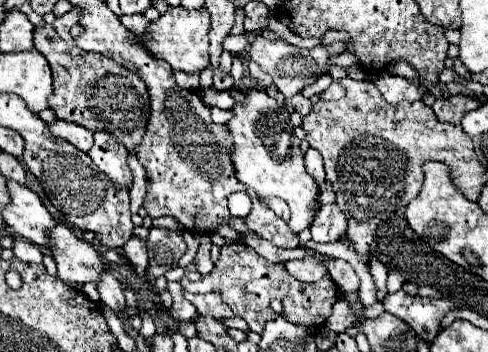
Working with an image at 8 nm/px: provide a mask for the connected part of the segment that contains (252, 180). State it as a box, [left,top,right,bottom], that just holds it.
[225,87,319,233]

